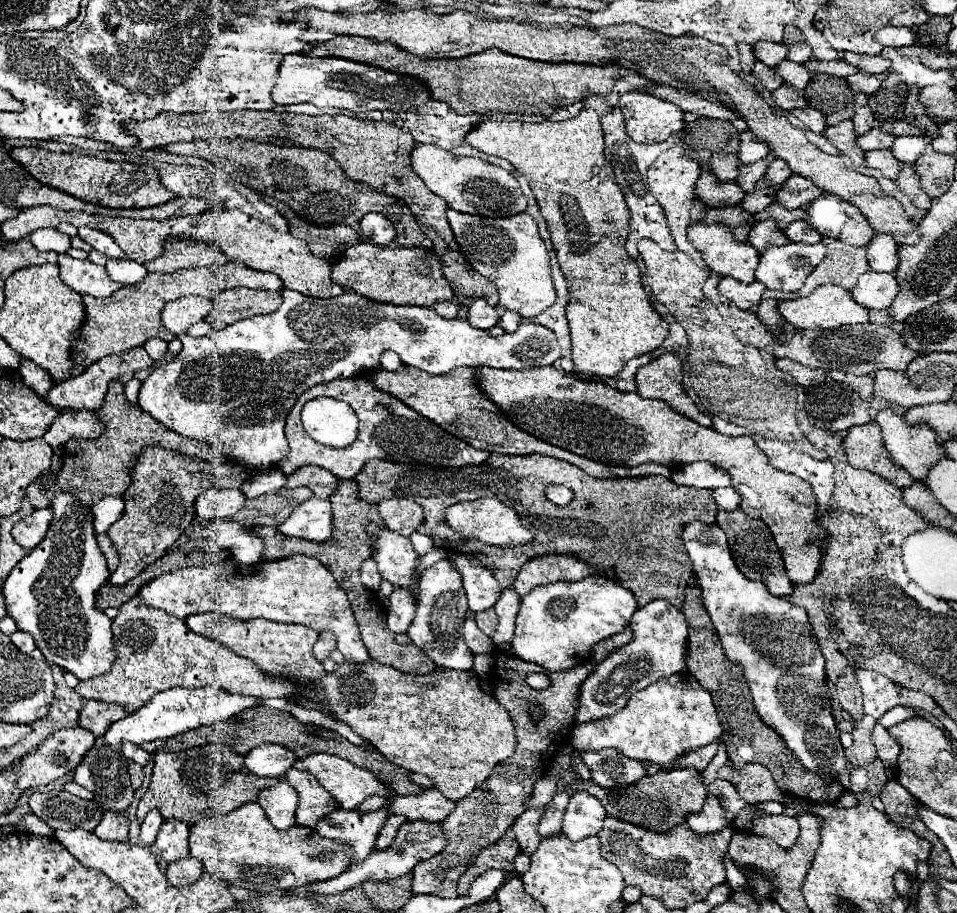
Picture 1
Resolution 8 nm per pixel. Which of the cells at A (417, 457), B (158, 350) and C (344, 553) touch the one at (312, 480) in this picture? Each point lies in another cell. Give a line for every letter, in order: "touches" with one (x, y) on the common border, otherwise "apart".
A: touches (318, 466)
B: apart
C: touches (335, 489)

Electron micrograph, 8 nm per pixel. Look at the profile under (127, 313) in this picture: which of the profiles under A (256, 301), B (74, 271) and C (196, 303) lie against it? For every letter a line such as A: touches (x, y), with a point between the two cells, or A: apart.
A: touches (246, 287)
B: touches (102, 296)
C: touches (161, 318)

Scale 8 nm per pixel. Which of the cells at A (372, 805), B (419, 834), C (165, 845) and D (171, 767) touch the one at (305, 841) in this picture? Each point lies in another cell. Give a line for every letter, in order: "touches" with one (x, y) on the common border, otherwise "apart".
A: apart
B: touches (330, 877)
C: touches (188, 841)
D: touches (222, 814)

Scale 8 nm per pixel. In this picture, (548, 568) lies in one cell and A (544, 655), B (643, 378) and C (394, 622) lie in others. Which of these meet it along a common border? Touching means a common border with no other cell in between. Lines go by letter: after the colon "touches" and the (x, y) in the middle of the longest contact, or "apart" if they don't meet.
A: touches (555, 581)
B: apart
C: apart

